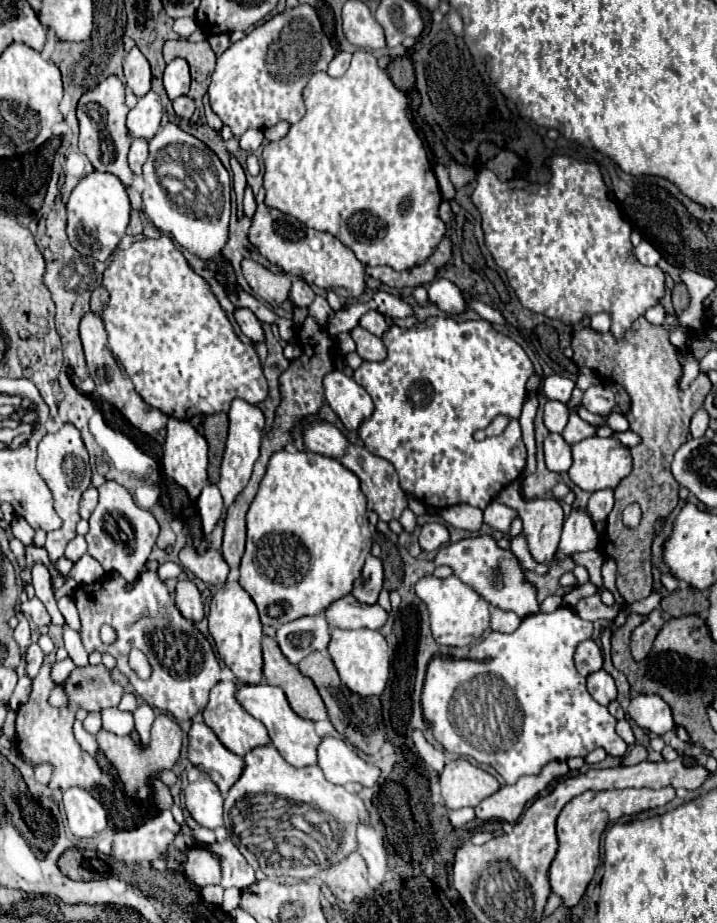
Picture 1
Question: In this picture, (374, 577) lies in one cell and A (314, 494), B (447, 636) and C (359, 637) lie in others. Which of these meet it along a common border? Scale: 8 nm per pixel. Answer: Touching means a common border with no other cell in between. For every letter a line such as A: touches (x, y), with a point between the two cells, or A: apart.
A: touches (359, 575)
B: apart
C: apart

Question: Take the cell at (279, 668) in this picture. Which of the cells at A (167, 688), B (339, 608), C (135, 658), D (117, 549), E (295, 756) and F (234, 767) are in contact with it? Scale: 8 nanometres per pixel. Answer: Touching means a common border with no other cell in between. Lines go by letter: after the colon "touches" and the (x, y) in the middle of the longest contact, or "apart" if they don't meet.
A: apart
B: apart
C: apart
D: apart
E: touches (288, 701)
F: apart

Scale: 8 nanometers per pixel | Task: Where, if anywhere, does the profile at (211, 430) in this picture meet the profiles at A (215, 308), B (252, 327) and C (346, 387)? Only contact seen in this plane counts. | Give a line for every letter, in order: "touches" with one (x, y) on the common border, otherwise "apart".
A: touches (219, 411)
B: apart
C: apart

